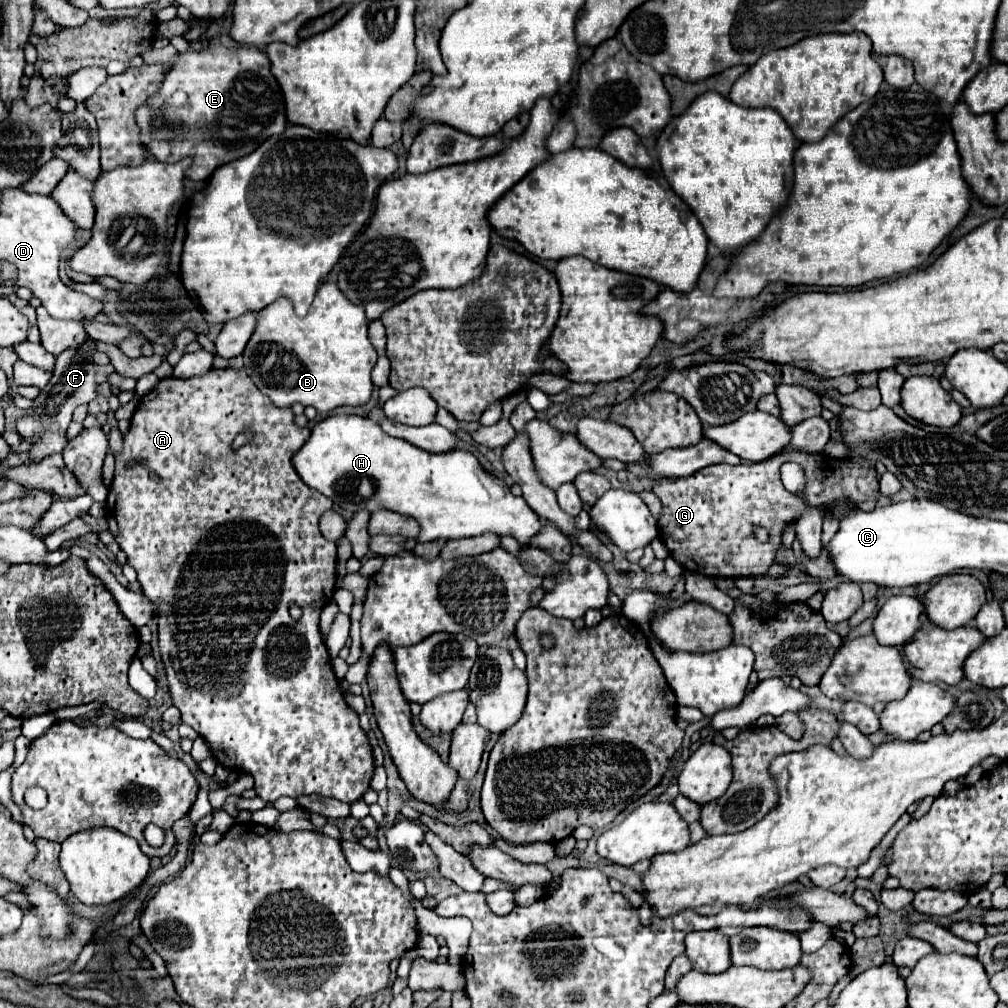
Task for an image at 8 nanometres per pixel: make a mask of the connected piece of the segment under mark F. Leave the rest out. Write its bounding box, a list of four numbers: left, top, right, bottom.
[18,339,98,463]

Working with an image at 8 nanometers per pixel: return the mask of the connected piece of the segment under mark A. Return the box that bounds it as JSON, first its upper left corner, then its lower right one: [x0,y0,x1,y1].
[106,369,374,803]

